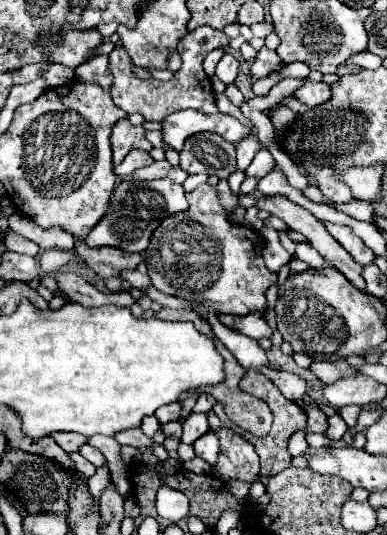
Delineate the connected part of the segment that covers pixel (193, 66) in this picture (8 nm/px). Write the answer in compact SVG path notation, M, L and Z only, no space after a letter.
M199 27L189 31L181 41L179 41L179 55L183 59L183 67L173 73L169 81L157 81L157 79L139 79L133 69L133 61L125 53L123 47L115 49L111 53L109 61L109 71L113 75L113 85L111 85L111 97L115 105L119 105L125 113L141 113L147 121L163 121L163 117L181 111L181 109L197 109L201 113L217 113L215 107L215 95L209 85L209 77L203 71L203 59L209 51L219 49L219 47L229 47L229 37L223 31L215 31L213 27Z

